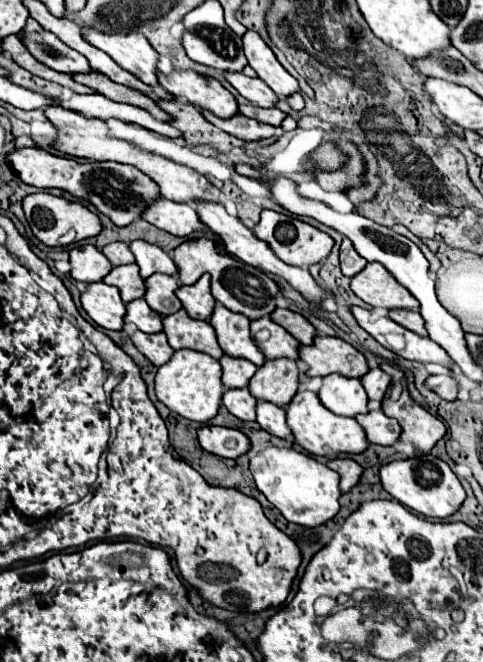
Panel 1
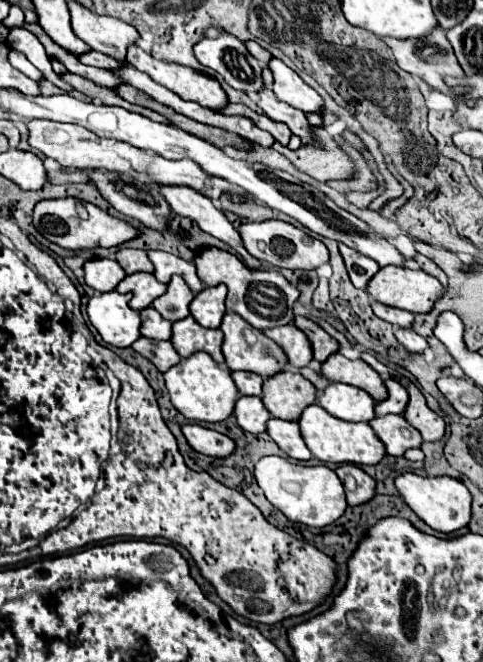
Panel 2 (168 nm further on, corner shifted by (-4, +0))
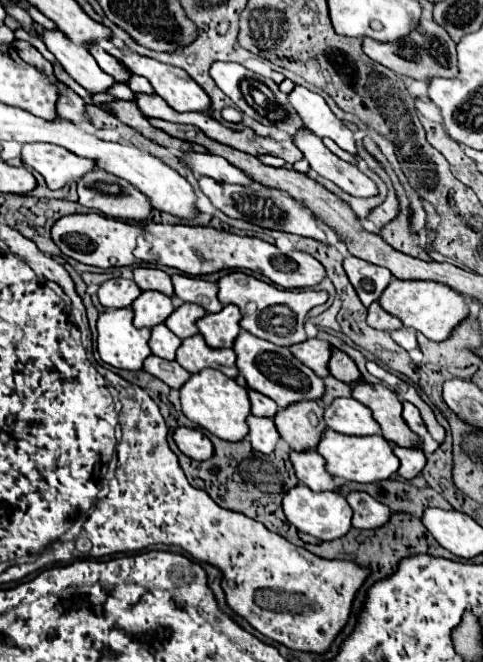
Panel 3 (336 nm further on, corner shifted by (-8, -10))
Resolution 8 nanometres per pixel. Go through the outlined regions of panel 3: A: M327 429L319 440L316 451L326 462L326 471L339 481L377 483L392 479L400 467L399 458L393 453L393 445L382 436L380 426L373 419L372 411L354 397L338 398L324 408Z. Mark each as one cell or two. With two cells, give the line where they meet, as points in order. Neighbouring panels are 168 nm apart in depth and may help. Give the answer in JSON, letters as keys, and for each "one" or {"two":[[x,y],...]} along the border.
{"A":{"two":[[328,428],[348,435],[381,435]]}}

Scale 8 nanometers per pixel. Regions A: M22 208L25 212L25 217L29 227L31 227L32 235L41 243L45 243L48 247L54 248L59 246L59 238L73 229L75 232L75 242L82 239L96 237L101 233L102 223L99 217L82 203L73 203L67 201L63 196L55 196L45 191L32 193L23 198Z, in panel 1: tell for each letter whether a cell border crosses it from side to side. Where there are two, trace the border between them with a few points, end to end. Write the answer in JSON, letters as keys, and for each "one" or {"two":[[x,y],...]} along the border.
{"A":"one"}

